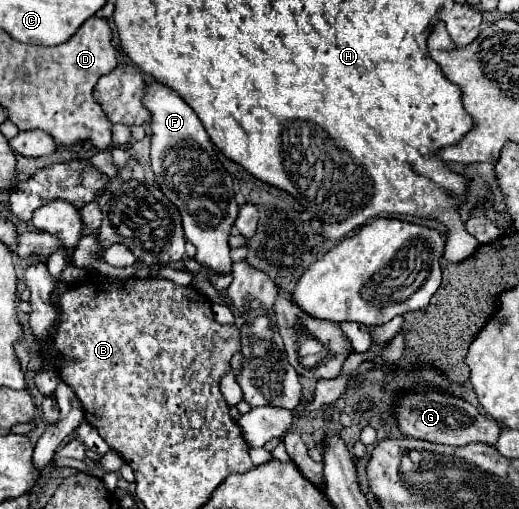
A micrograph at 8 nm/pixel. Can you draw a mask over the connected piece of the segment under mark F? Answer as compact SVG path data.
M157 81L145 85L143 105L151 113L151 149L149 149L149 153L151 153L151 169L155 173L155 183L167 195L167 199L171 199L171 203L175 203L175 207L179 209L179 213L183 217L185 237L189 243L193 243L197 247L195 259L199 263L205 263L217 275L231 273L233 259L229 255L227 237L229 237L229 231L237 217L239 205L235 203L235 197L233 197L233 181L231 181L229 173L225 171L225 167L221 165L221 161L217 159L215 147L213 147L203 123L199 121L195 111L173 89L169 89Z

